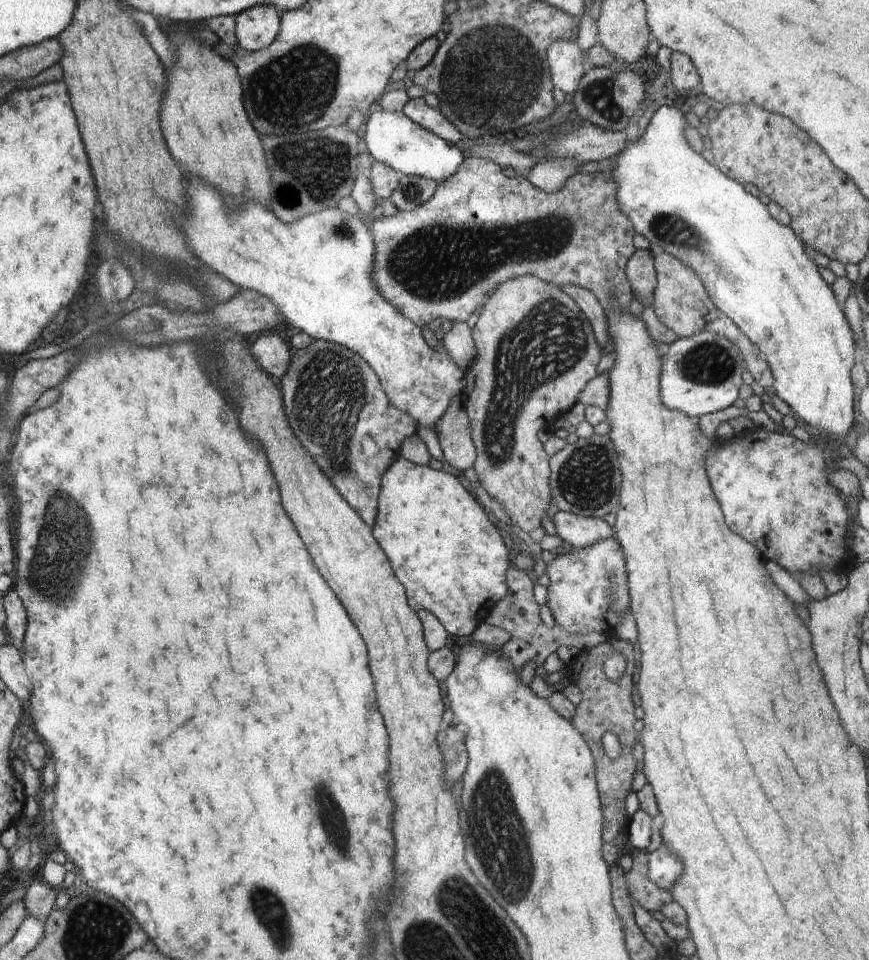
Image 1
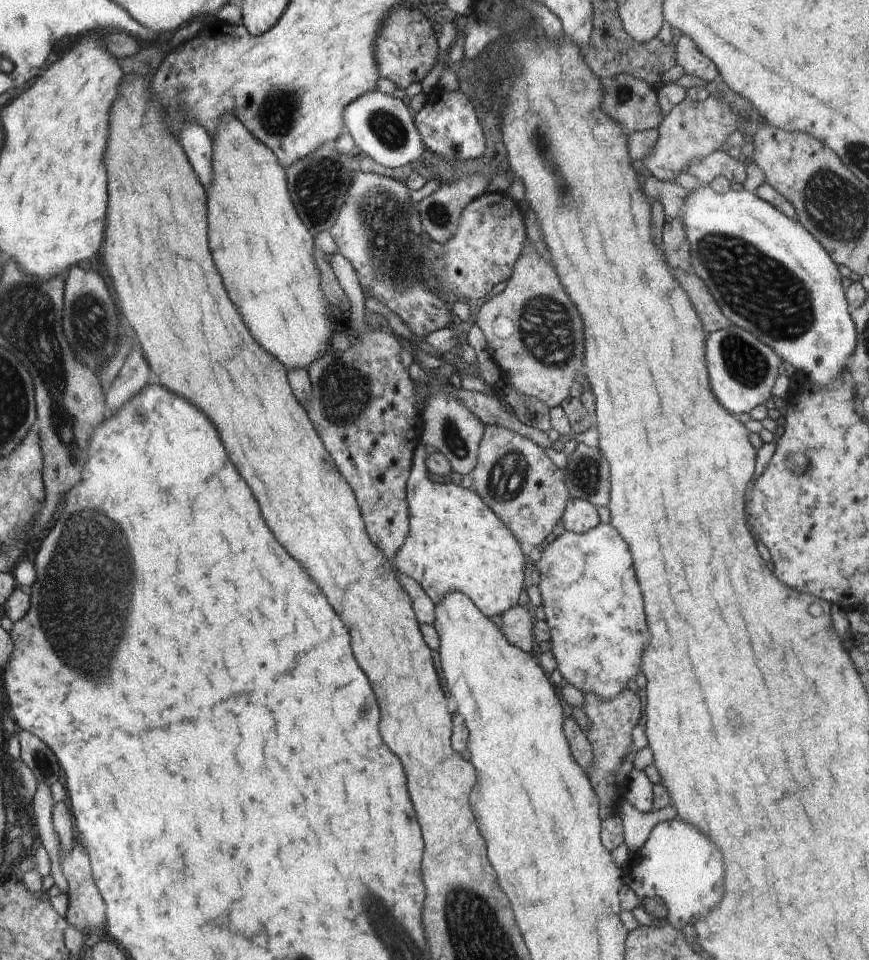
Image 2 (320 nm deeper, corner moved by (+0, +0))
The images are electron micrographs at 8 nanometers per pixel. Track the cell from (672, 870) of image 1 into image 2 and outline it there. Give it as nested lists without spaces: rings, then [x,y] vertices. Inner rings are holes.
[[[682,820],[656,824],[644,846],[630,856],[622,880],[639,899],[660,898],[667,908],[667,917],[660,920],[650,917],[640,906],[631,910],[640,927],[670,925],[682,931],[688,924],[694,926],[696,920],[708,916],[724,894],[724,866],[718,846],[698,828],[684,824]]]

